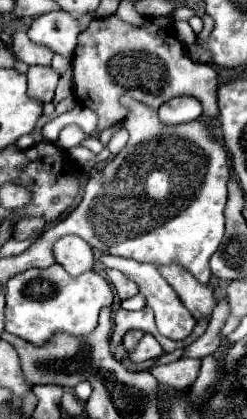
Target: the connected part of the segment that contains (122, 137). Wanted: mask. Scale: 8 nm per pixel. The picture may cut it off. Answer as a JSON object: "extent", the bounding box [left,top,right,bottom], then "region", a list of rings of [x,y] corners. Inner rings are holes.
{"extent":[107,129,129,155],"region":[[[123,129],[123,131],[119,131],[117,135],[113,135],[113,139],[109,141],[109,145],[107,145],[107,149],[115,155],[117,151],[121,151],[123,147],[125,147],[125,143],[127,143],[127,139],[129,139],[129,135],[127,135],[127,131]]]}

